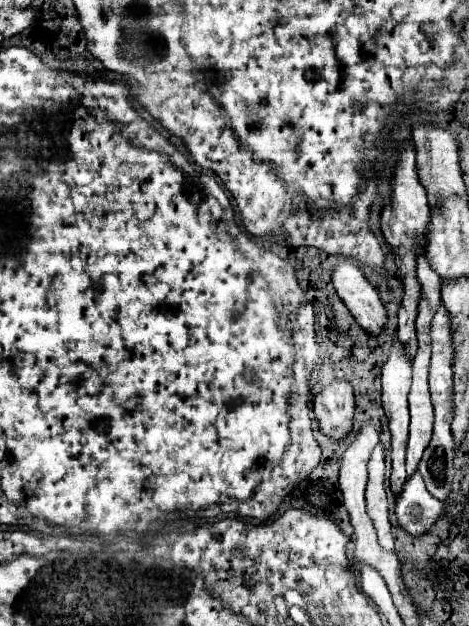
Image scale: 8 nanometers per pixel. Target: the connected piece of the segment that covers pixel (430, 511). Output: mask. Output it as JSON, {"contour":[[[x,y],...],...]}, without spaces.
{"contour":[[[418,470],[404,482],[402,492],[396,496],[396,516],[400,526],[408,534],[424,534],[436,522],[442,512],[442,502],[434,498],[426,486]]]}

